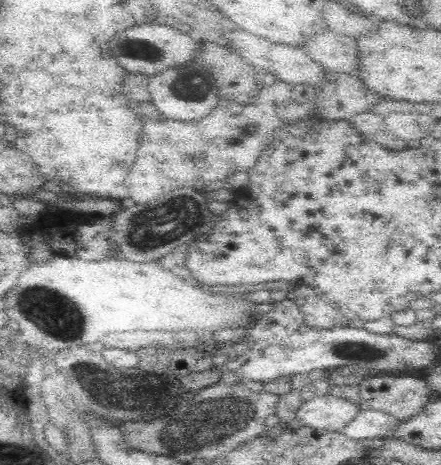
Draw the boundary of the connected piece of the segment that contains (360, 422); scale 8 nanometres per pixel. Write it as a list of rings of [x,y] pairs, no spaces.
[[[361,407],[341,432],[352,440],[389,439],[393,437],[392,430],[399,422],[387,412]]]

